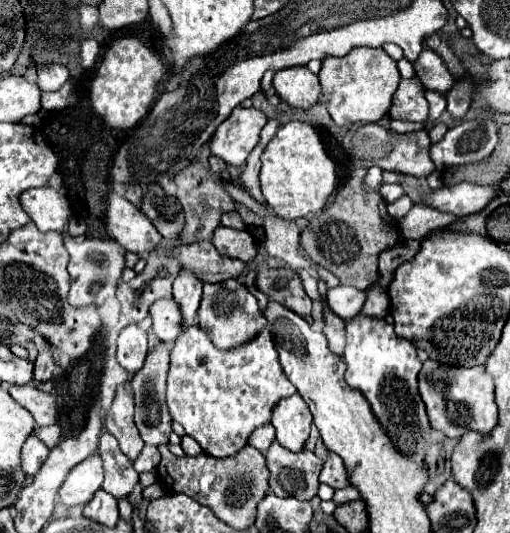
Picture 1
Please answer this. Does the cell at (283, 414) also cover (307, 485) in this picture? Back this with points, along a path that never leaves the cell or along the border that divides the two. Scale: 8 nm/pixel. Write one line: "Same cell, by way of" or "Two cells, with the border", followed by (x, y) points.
Two cells, with the border (275, 440), (278, 443), (280, 443), (280, 445), (282, 445), (283, 448), (289, 449), (294, 453), (302, 451), (302, 449), (304, 448)

